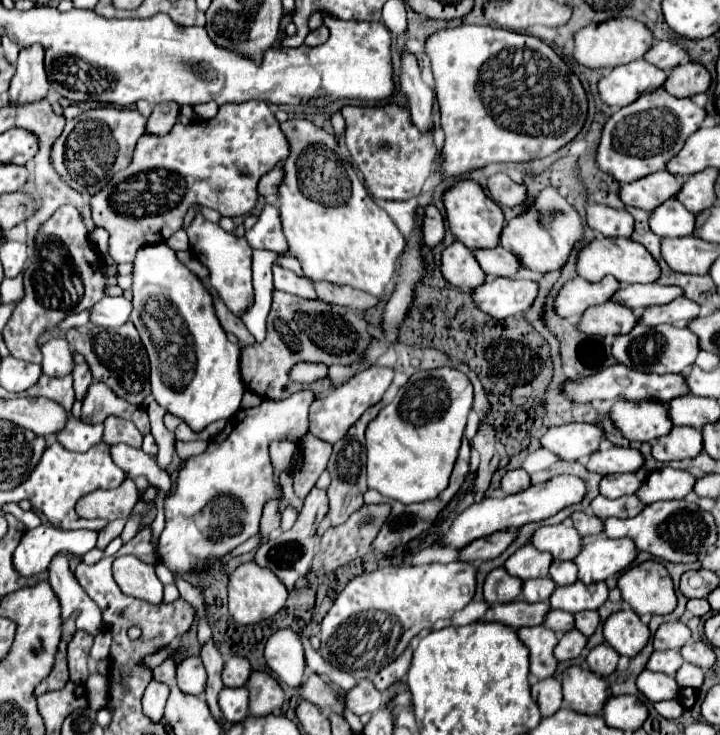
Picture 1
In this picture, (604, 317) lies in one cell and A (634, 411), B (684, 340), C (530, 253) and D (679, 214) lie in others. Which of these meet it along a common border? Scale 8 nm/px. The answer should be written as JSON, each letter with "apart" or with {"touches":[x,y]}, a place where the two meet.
{"A":"apart","B":{"touches":[627,332]},"C":"apart","D":"apart"}

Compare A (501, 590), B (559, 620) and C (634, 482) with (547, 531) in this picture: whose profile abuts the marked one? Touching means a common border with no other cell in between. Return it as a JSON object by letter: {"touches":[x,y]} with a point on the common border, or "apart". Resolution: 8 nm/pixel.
{"A":"apart","B":"apart","C":"apart"}

